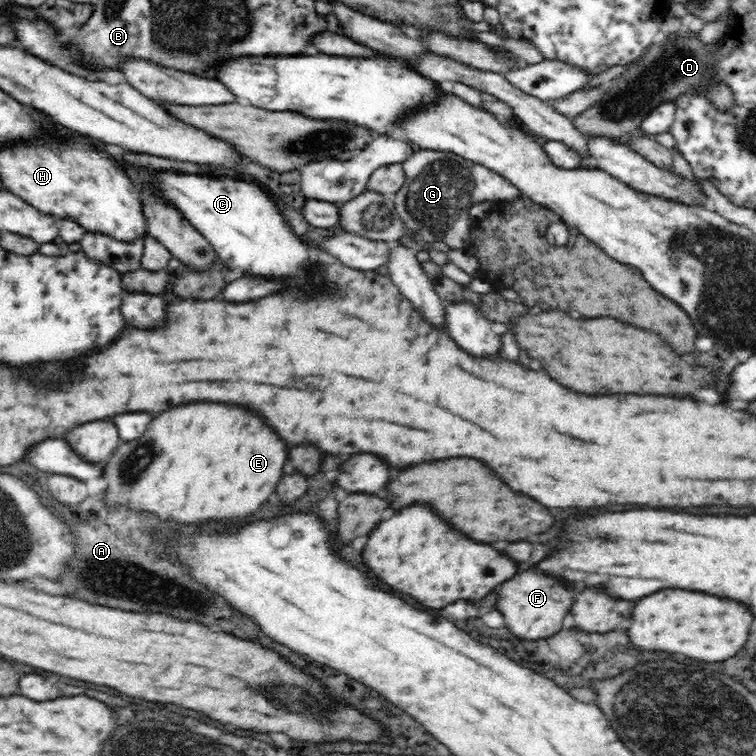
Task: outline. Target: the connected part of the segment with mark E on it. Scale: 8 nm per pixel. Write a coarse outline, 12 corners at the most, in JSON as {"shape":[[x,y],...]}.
{"shape":[[188,404],[103,466],[104,504],[230,524],[274,492],[286,444],[254,412]]}

